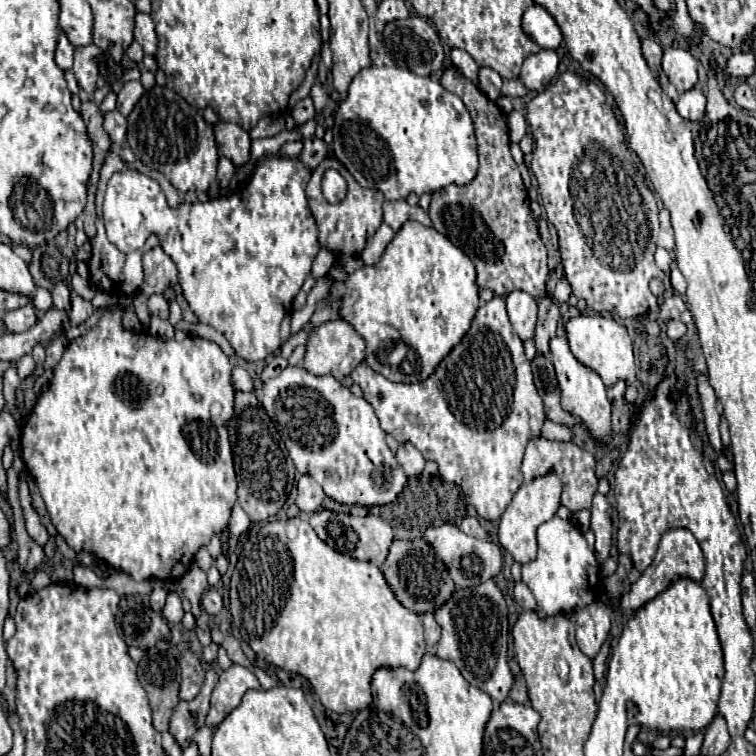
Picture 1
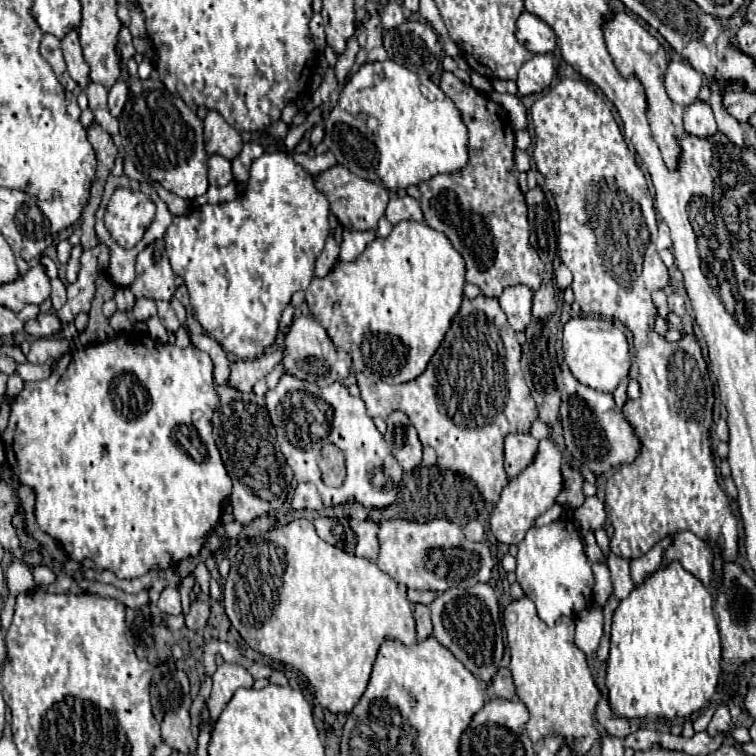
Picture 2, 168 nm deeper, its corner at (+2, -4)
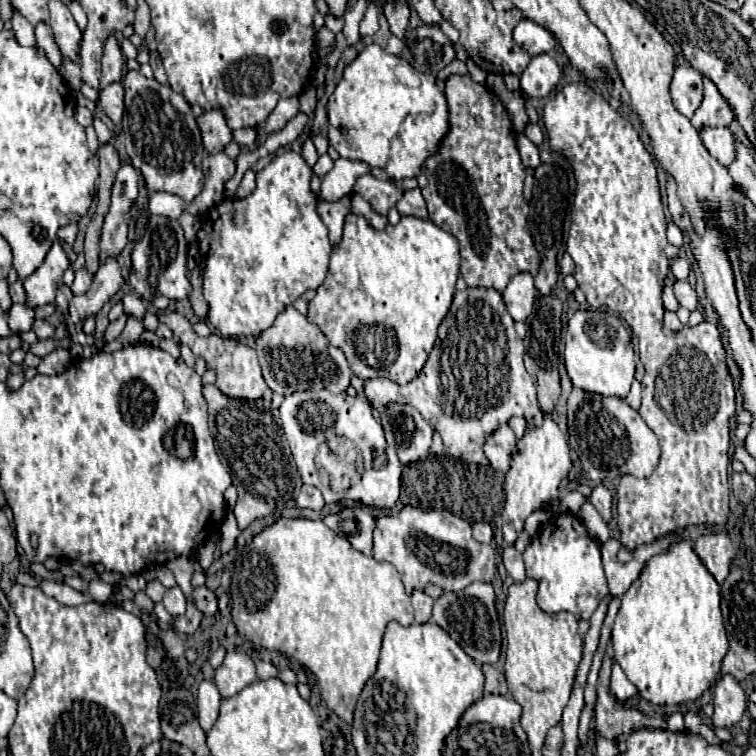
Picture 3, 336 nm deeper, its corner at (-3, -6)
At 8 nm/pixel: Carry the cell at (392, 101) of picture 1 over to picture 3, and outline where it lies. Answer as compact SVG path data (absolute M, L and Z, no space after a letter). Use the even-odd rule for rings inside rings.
M368 44L342 72L342 80L328 100L328 138L342 158L362 160L372 168L382 168L390 178L404 180L418 176L422 162L436 152L440 140L448 132L448 104L434 80L416 72L400 56L388 54L378 44ZM396 68L404 68L398 76Z

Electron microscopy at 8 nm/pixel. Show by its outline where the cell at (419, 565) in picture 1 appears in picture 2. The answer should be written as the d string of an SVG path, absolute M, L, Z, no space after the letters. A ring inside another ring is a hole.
M407 590L407 598L413 604L429 604L437 594L431 590Z

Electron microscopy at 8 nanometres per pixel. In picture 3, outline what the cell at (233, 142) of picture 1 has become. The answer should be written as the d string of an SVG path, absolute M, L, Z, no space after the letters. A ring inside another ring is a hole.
M208 110L208 112L202 112L198 118L198 128L202 132L202 142L204 142L204 148L210 152L210 154L216 154L220 152L230 140L232 140L232 130L228 128L226 120L224 120L224 114L220 110Z

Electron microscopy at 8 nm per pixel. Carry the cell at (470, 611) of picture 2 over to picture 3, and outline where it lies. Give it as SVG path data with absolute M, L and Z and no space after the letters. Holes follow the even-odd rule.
M472 582L468 588L460 592L444 592L434 602L432 620L440 628L444 628L462 650L476 660L476 664L494 664L500 658L500 622L494 608L494 588L488 582Z

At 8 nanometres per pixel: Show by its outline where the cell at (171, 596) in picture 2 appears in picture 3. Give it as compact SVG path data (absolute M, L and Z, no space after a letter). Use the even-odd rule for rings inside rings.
M180 586L168 588L166 594L164 594L164 598L162 598L162 604L164 604L164 608L166 608L172 616L184 614L184 610L186 610L186 596L182 594Z

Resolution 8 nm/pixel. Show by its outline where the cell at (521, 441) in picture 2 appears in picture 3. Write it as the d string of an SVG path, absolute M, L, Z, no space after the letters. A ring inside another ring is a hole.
M508 424L500 426L488 440L484 442L484 454L498 472L506 472L510 468L510 454L516 448L516 436Z

